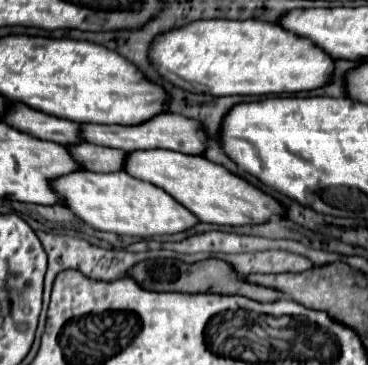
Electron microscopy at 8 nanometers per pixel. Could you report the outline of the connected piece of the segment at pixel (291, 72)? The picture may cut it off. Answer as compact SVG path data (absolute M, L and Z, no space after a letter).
M197 20L183 26L181 30L171 30L163 36L157 36L151 44L149 58L157 72L171 84L189 92L211 96L269 96L309 92L329 84L335 70L335 60L331 54L315 46L309 38L295 36L295 32L263 20Z

